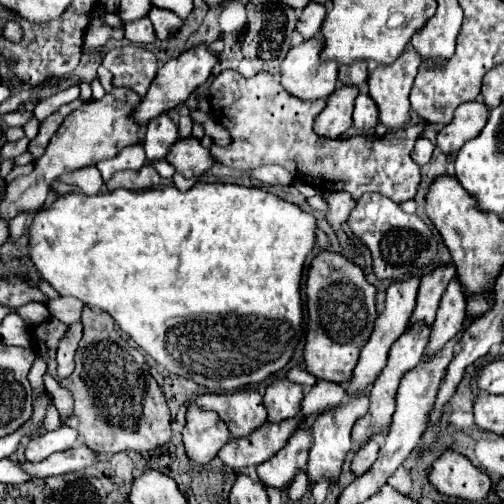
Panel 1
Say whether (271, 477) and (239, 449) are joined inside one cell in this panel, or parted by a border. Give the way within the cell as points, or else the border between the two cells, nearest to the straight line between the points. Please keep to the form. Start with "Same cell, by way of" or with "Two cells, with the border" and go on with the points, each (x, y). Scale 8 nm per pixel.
Two cells, with the border (256, 467), (272, 459), (272, 456), (275, 456), (276, 452), (279, 452), (287, 444), (287, 441), (291, 439), (292, 432), (297, 431), (298, 428)

